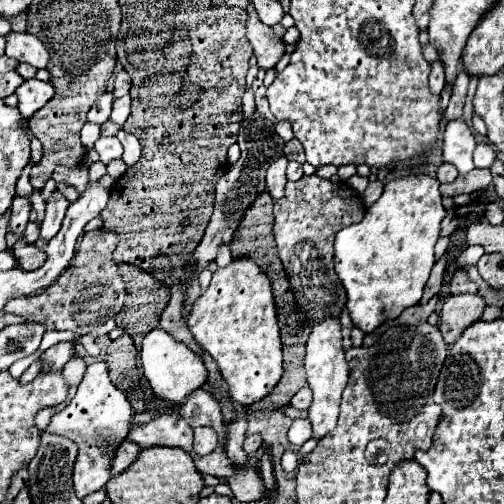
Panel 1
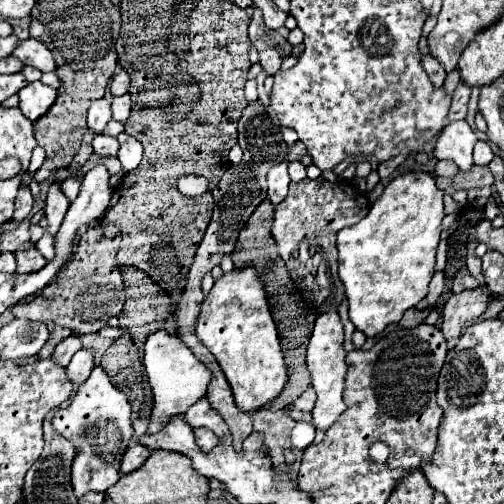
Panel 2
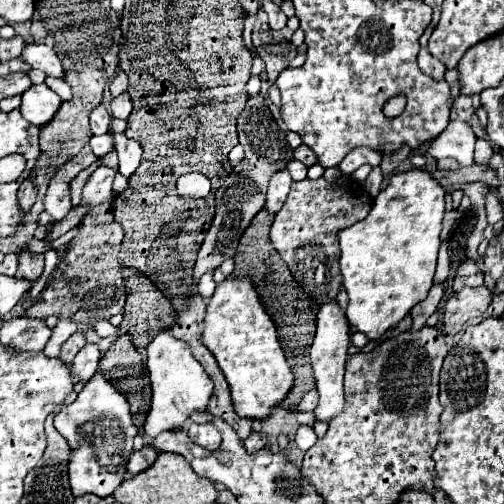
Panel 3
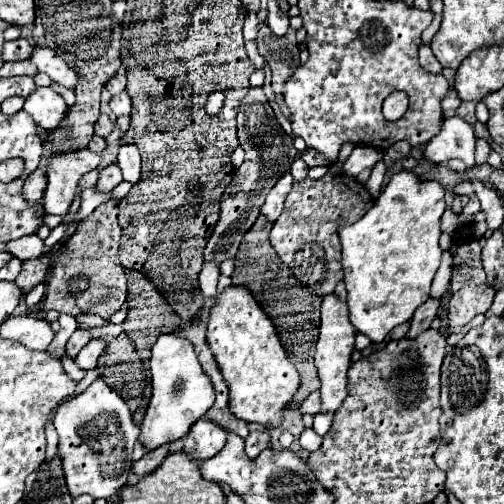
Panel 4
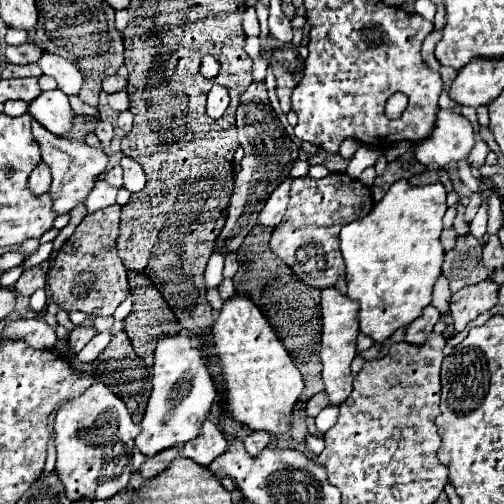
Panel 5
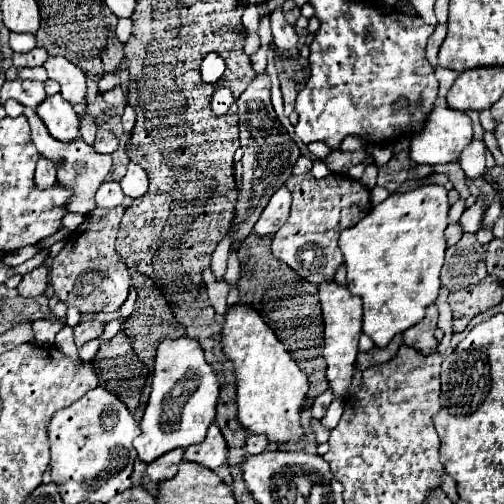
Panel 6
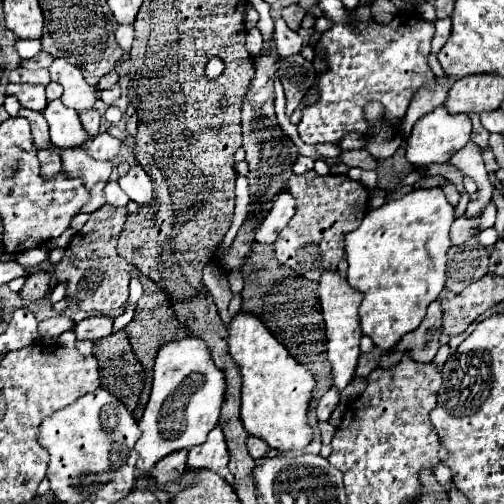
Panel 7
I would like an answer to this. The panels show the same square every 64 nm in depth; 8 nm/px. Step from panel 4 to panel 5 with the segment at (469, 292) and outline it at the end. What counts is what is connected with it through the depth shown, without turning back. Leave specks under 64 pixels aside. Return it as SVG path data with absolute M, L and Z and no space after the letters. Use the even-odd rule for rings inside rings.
M492 280L464 286L450 298L450 316L454 320L454 330L460 332L478 314L488 312L498 298L498 286Z

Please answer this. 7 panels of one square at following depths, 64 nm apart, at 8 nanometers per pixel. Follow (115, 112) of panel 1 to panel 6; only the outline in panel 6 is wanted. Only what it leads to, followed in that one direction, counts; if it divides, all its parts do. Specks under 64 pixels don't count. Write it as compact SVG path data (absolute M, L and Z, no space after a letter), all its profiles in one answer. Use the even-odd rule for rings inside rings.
M114 88L114 90L110 90L110 92L104 92L102 96L104 96L104 100L108 102L108 106L112 106L112 108L118 108L118 106L126 104L126 94L124 94L120 88Z

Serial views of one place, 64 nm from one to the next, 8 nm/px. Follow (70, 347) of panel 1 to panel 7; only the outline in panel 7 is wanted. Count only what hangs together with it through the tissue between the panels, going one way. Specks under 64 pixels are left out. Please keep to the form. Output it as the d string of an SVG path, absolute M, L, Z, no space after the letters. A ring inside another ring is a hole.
M92 316L92 318L84 318L74 326L76 332L76 340L100 340L106 338L108 334L112 334L112 318L104 318L104 316Z

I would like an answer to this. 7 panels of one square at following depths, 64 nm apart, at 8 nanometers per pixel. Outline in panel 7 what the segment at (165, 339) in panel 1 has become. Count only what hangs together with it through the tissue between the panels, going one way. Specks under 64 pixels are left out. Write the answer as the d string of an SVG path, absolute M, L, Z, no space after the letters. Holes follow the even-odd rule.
M188 336L162 344L154 364L152 394L144 416L138 422L142 436L134 446L140 454L136 466L148 472L162 456L168 456L174 450L188 450L196 444L202 444L208 432L218 424L220 406L224 402L224 388L226 382L222 370L214 366L204 340Z

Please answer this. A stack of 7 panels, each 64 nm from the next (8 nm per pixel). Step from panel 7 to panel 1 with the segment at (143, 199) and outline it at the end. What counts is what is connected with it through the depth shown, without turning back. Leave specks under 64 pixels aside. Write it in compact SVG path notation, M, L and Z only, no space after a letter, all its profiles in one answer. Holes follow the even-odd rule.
M120 130L118 134L116 134L116 138L120 140L120 144L124 146L124 156L122 156L122 160L130 166L130 164L136 164L138 160L140 160L140 142L138 142L138 138L134 136L134 134L130 134L130 132L126 132L126 130Z

